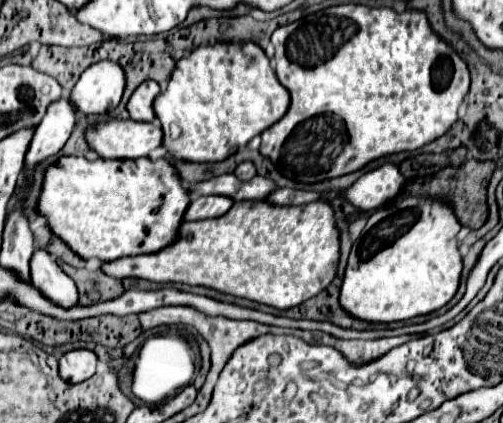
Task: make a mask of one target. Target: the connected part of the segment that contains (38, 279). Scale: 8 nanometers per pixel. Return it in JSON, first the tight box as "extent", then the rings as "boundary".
{"extent":[31,249,77,307],"boundary":[[[47,249],[33,251],[31,257],[31,281],[37,289],[61,307],[71,307],[77,303],[77,287],[71,277],[63,273],[55,257]]]}

